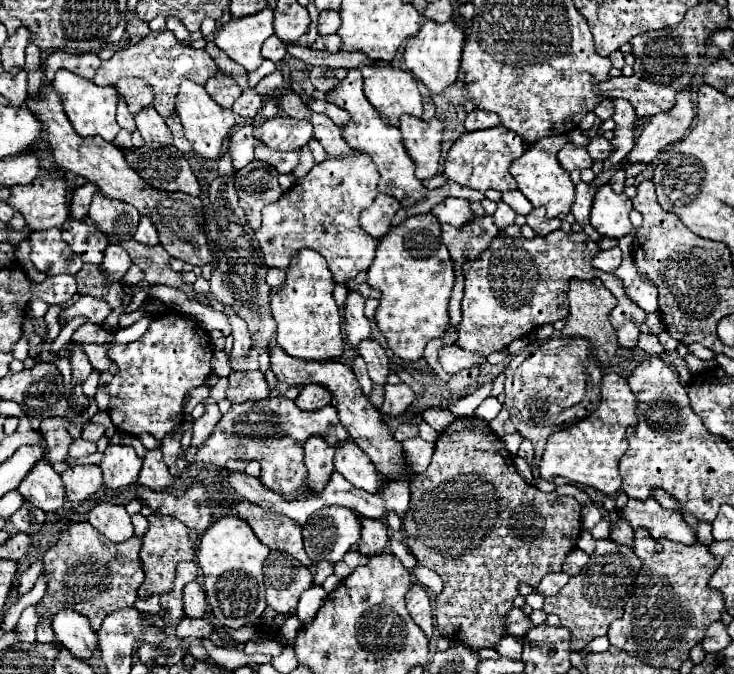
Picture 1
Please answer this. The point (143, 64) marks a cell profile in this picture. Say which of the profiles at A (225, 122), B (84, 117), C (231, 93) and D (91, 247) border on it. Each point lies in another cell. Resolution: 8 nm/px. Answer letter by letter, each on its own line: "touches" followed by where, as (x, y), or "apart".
A: touches (178, 89)
B: touches (101, 85)
C: touches (211, 77)
D: apart

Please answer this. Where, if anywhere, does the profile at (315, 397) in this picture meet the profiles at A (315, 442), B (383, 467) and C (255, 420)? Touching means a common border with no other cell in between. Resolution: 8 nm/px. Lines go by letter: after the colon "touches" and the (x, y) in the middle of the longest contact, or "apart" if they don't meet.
A: apart
B: touches (322, 386)
C: touches (310, 410)

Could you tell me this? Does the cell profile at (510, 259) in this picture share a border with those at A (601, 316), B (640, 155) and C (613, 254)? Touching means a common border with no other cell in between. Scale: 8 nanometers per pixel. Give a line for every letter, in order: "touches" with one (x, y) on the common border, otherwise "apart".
A: touches (568, 289)
B: apart
C: touches (594, 259)

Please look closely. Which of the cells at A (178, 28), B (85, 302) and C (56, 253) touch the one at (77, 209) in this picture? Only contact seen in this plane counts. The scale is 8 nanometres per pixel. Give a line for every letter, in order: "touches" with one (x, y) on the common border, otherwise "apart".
A: apart
B: apart
C: apart

